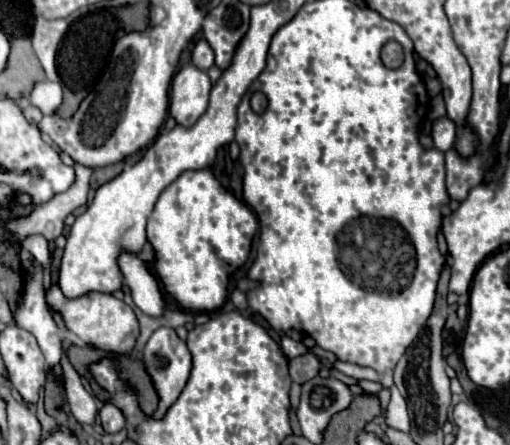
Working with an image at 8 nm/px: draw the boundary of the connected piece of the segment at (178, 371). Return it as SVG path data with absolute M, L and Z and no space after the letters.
M160 327L152 333L152 337L148 339L146 347L144 347L144 357L142 357L142 363L146 367L146 373L150 375L152 379L152 385L158 393L158 409L148 415L150 419L162 419L166 415L166 411L170 409L170 405L178 399L178 395L182 393L186 381L188 381L188 375L190 375L190 367L192 367L192 357L190 357L190 351L186 347L186 343L176 335L176 331L172 327Z

